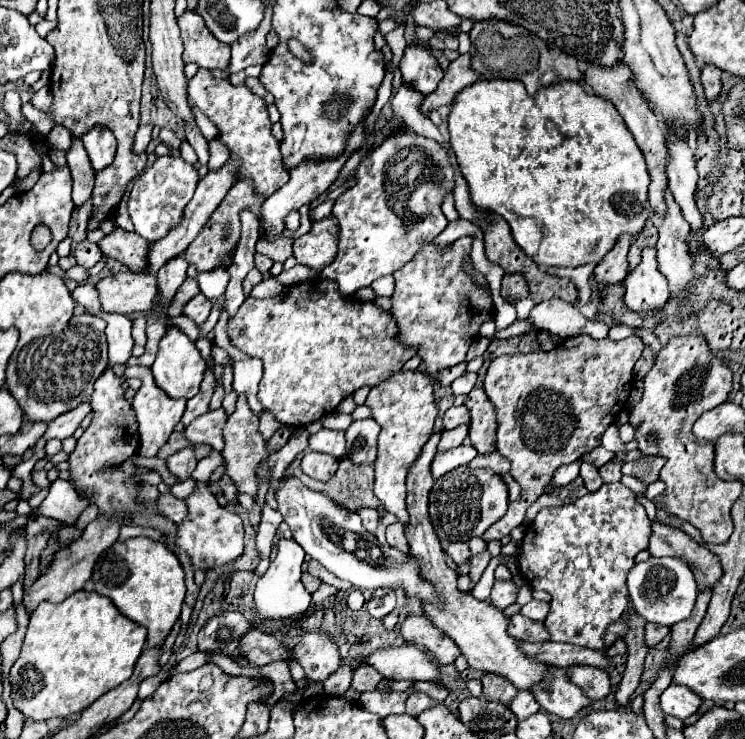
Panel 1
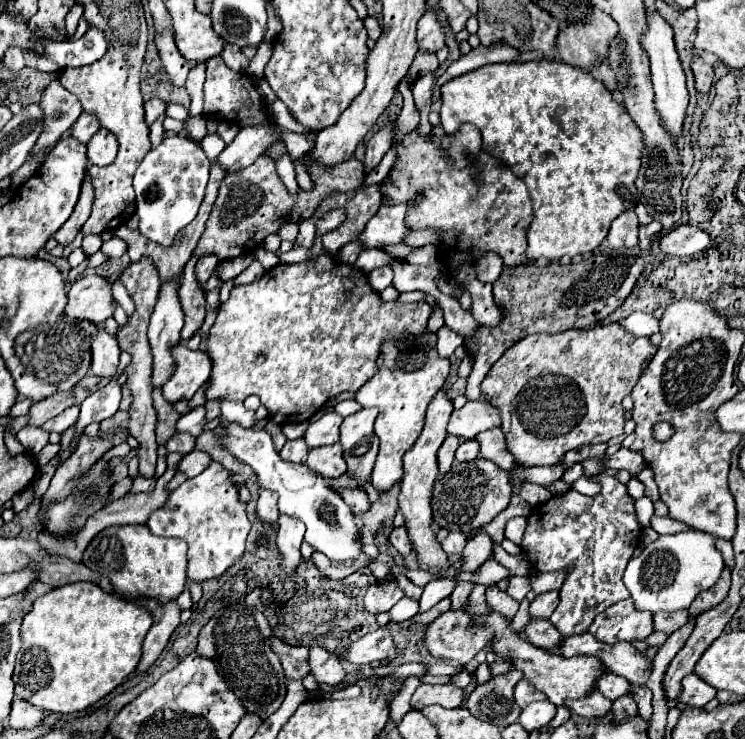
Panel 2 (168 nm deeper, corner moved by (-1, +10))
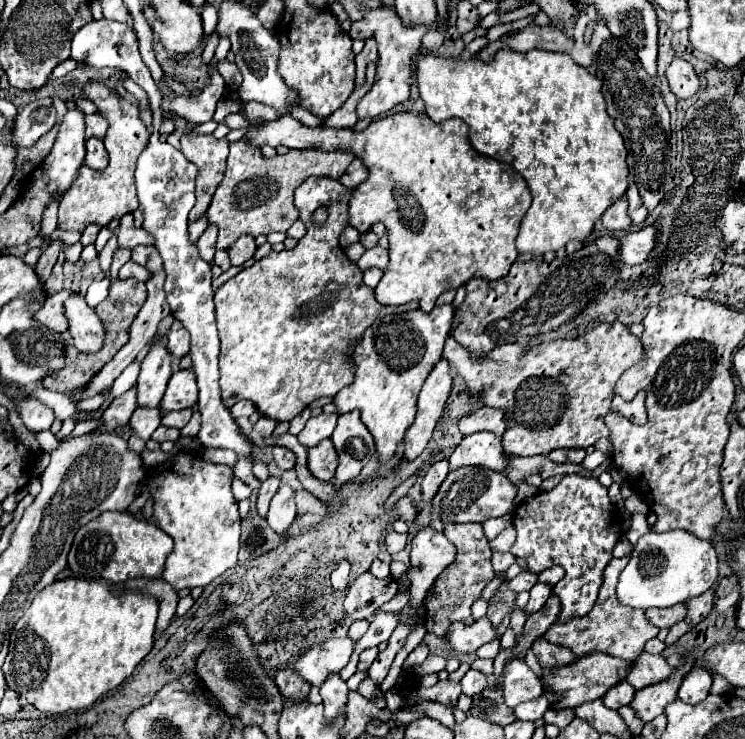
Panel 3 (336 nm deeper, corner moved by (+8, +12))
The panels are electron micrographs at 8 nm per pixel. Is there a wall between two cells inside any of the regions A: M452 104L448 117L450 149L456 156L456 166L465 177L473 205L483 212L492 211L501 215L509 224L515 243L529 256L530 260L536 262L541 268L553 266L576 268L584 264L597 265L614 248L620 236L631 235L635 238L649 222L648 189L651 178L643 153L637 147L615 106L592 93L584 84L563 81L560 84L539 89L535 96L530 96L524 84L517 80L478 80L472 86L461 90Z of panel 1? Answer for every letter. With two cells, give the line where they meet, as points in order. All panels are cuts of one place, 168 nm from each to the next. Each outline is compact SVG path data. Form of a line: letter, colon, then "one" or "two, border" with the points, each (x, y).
A: one

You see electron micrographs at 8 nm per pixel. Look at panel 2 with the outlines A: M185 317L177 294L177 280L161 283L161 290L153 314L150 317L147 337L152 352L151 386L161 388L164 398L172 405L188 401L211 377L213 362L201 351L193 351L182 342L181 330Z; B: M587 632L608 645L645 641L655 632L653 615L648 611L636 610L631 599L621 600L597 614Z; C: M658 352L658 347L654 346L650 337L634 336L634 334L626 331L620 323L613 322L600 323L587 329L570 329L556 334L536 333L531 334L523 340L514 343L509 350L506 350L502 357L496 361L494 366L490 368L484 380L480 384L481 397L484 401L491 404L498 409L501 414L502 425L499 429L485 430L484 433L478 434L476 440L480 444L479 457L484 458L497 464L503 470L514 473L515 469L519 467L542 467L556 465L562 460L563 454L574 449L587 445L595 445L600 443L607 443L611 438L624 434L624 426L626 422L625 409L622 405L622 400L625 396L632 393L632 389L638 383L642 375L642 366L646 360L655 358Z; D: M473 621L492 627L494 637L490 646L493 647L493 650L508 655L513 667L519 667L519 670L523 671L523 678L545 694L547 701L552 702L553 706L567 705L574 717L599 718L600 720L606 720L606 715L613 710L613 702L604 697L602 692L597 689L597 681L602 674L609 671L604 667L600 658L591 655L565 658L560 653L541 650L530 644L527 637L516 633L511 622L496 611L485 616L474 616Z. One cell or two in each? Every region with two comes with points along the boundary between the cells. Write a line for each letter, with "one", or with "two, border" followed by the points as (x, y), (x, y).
A: two, border (182, 342), (172, 352), (175, 370), (163, 384), (162, 388)
B: one
C: two, border (500, 428), (507, 450), (519, 466)
D: two, border (596, 689), (586, 697), (570, 699), (566, 704)

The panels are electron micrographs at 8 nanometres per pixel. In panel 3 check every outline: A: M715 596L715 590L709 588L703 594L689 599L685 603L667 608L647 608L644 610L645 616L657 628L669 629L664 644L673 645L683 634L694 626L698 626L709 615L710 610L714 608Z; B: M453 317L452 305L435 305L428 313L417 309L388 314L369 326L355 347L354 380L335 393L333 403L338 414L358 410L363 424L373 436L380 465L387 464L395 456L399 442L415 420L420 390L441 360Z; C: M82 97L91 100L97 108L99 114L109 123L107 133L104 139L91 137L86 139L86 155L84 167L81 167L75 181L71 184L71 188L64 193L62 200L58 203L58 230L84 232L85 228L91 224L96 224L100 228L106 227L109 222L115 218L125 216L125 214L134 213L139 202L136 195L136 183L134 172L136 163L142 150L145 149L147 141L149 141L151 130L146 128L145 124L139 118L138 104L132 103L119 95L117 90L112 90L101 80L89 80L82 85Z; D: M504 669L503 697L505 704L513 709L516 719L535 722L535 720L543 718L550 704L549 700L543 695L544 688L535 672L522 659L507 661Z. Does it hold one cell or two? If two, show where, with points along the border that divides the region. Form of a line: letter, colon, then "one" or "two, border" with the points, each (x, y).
A: two, border (684, 603), (686, 611), (682, 618), (667, 628)
B: one
C: two, border (104, 139), (103, 145), (108, 156), (106, 166), (101, 170), (85, 166)
D: two, border (543, 696), (523, 701), (514, 709)

